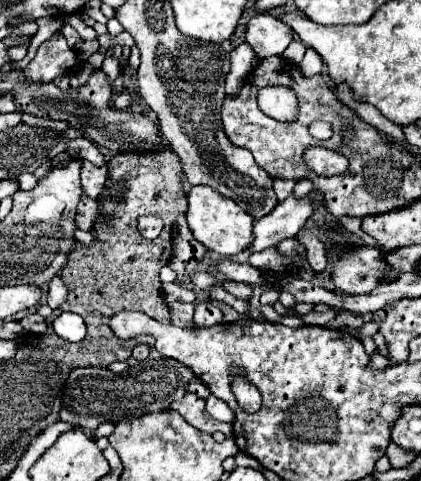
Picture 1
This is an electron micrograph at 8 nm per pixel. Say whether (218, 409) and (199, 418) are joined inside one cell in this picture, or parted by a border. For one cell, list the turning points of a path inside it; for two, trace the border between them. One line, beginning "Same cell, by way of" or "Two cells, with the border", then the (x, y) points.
Two cells, with the border (205, 400), (205, 408), (210, 417), (213, 417), (215, 420), (221, 421), (222, 423), (233, 424)

